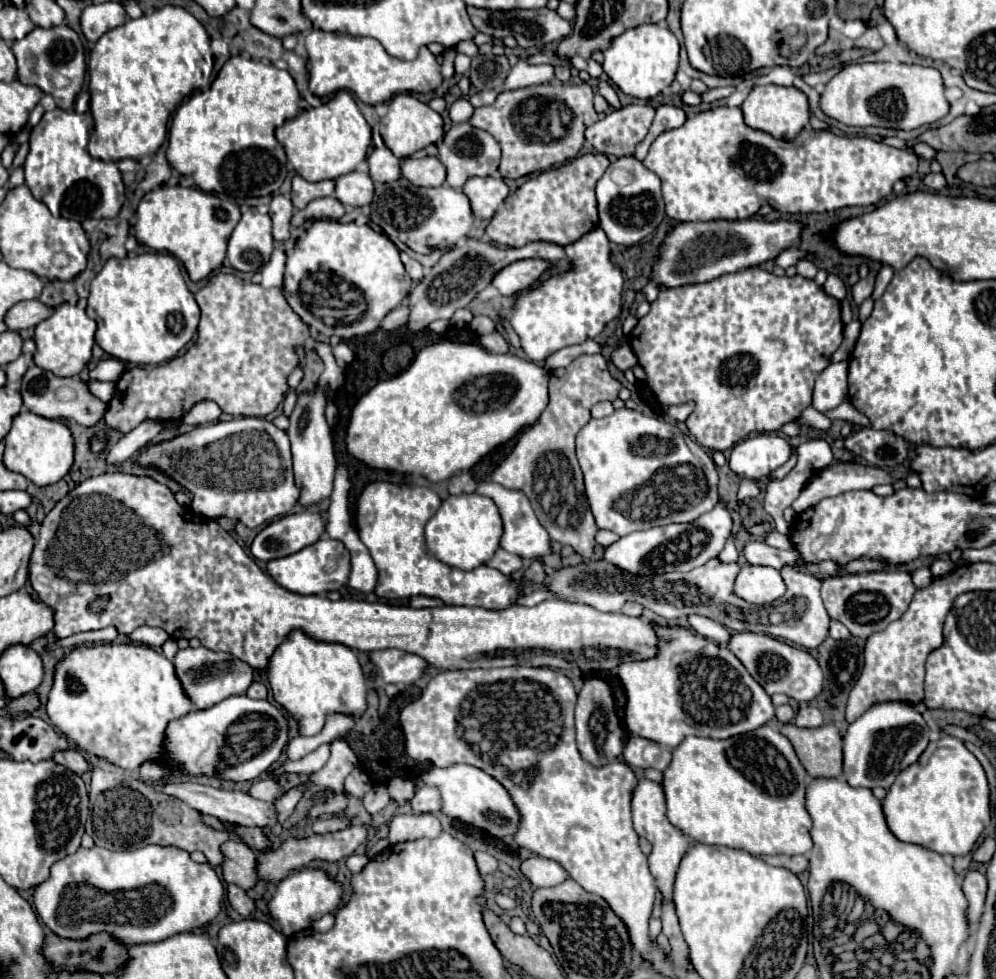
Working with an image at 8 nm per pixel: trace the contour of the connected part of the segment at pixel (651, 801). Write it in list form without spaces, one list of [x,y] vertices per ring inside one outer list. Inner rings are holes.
[[[639,778],[633,794],[631,794],[631,810],[633,810],[633,826],[639,836],[645,836],[653,844],[653,852],[649,854],[649,870],[657,882],[657,888],[665,898],[673,894],[673,882],[679,868],[681,858],[689,850],[689,838],[681,834],[665,816],[665,794],[659,782]]]

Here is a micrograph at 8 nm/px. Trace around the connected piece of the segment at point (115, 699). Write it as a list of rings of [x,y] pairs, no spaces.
[[[97,644],[75,646],[65,654],[53,676],[47,714],[53,726],[89,754],[135,770],[161,754],[165,724],[185,716],[193,704],[185,696],[173,664],[147,644]]]

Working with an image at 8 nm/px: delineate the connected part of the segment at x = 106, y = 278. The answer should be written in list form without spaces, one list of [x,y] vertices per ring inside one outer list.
[[[147,252],[123,260],[109,258],[91,282],[87,315],[97,322],[95,342],[113,358],[131,364],[159,364],[175,358],[177,352],[191,340],[199,324],[199,306],[183,280],[177,260],[171,254],[161,252]]]

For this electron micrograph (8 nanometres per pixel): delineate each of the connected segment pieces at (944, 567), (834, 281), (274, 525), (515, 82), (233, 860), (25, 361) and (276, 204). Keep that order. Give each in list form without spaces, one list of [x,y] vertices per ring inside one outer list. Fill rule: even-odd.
[[[937,558],[929,564],[929,570],[934,578],[942,577],[952,571],[951,560],[945,560],[945,558]]]
[[[833,274],[827,276],[827,282],[823,284],[823,290],[825,290],[831,298],[835,298],[839,304],[843,304],[843,300],[845,300],[845,296],[847,296],[847,290],[845,290],[843,280],[841,280],[839,276],[833,276]]]
[[[305,510],[301,514],[289,514],[267,524],[255,536],[251,544],[251,554],[263,562],[283,558],[317,542],[323,532],[325,532],[323,514],[311,510]]]
[[[519,60],[507,80],[505,80],[505,90],[515,90],[515,88],[525,88],[531,84],[545,84],[553,80],[553,66],[549,64],[539,64],[539,66],[531,66],[523,60]]]
[[[227,840],[225,844],[221,844],[221,854],[223,854],[221,862],[223,880],[227,884],[237,884],[243,890],[253,888],[257,882],[255,874],[257,854],[241,840]]]
[[[21,354],[15,362],[7,364],[5,366],[5,372],[7,372],[7,380],[9,382],[17,382],[23,378],[25,370],[31,366],[31,354]]]
[[[277,194],[271,200],[269,216],[273,220],[273,238],[275,240],[287,240],[291,230],[291,216],[293,216],[293,202],[291,198]]]

